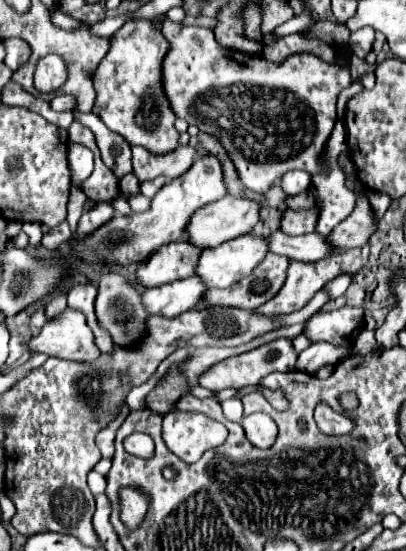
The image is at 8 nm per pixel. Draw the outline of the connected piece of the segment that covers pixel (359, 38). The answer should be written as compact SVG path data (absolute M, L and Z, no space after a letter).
M366 26L366 28L360 28L358 32L350 34L348 46L358 58L364 58L368 54L368 50L372 50L372 42L374 42L374 30L370 26Z

